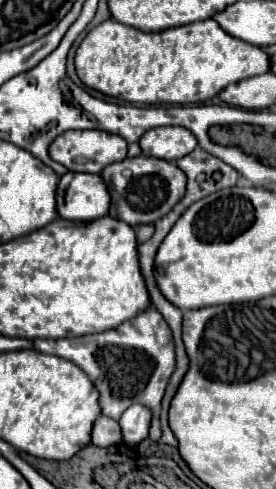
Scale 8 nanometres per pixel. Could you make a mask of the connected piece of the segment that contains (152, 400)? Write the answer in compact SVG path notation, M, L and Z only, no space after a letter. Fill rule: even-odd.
M147 309L137 315L133 321L121 323L117 329L87 335L79 339L35 339L33 347L47 355L57 355L79 365L87 377L95 383L101 393L101 413L119 419L121 413L133 403L141 403L153 411L153 425L149 437L153 441L161 439L161 399L165 395L169 377L175 371L175 343L173 333L169 331L167 321L157 309ZM101 351L103 351L103 369L101 369Z

